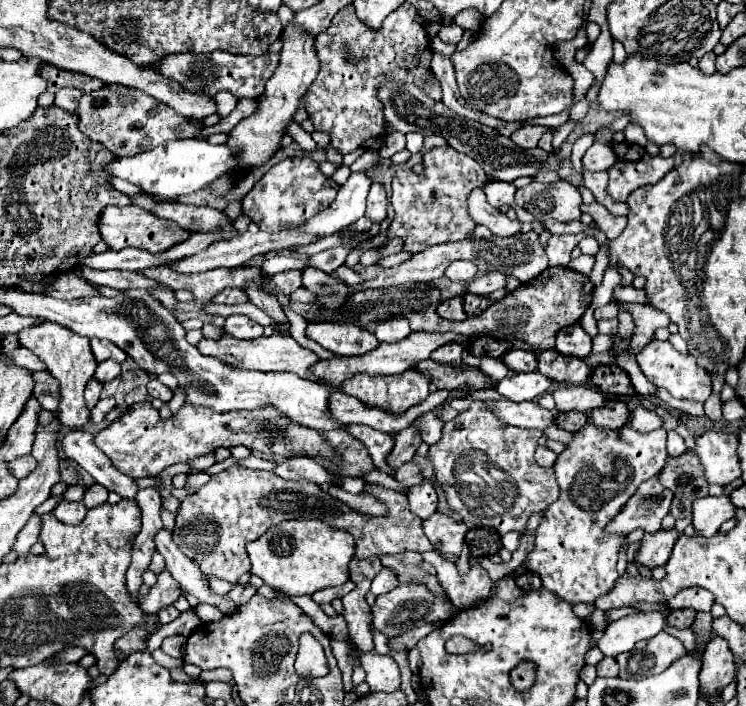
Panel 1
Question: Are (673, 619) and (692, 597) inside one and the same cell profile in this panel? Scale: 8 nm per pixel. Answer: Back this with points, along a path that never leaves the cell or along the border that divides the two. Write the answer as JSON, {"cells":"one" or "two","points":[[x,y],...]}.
{"cells":"two","points":[[670,610],[676,610],[681,607],[682,609],[696,610],[698,613]]}

